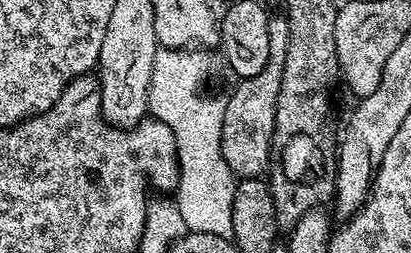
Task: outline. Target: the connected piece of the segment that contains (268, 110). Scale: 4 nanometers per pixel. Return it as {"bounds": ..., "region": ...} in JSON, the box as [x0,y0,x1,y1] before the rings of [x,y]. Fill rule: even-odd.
{"bounds":[221,16,289,178],"region":[[[273,16],[269,20],[269,55],[267,64],[259,72],[259,76],[240,79],[237,87],[224,99],[223,132],[221,133],[221,151],[223,160],[227,160],[227,168],[238,178],[259,178],[270,169],[271,155],[275,147],[272,132],[275,128],[276,100],[279,86],[283,79],[284,61],[287,60],[287,40],[289,39],[289,19],[284,16]]]}

